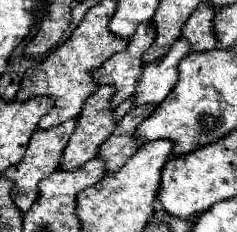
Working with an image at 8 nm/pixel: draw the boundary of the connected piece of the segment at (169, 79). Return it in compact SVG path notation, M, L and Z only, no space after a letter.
M181 37L171 45L165 57L145 65L141 81L135 91L135 105L159 105L175 87L179 75L177 65L187 55L189 55L187 41L183 41Z

